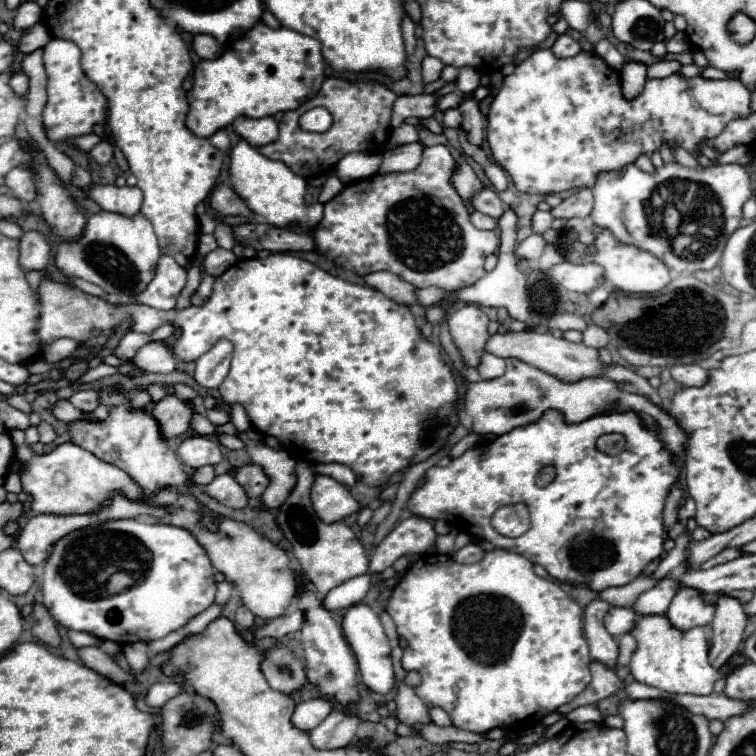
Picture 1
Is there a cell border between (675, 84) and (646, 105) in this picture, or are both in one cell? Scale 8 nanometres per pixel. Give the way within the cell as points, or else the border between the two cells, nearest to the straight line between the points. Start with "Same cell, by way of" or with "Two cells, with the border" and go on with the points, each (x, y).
Same cell, by way of (661, 97)

